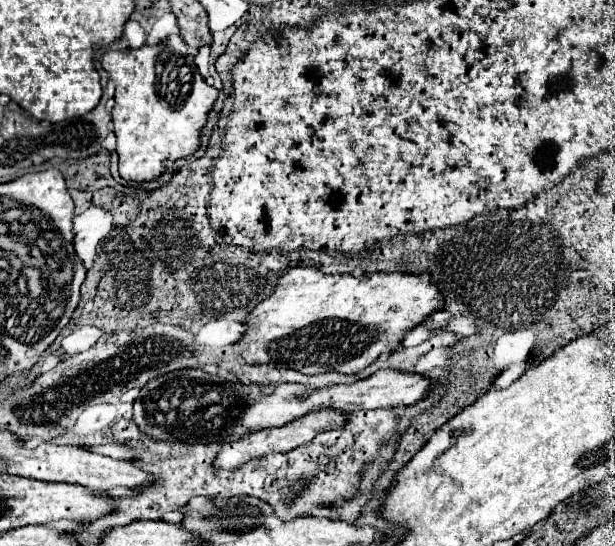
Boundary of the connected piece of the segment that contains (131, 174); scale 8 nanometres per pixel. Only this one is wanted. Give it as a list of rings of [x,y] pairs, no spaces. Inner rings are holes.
[[[169,35],[155,45],[143,45],[139,49],[125,51],[101,51],[101,65],[109,79],[115,83],[115,107],[113,107],[113,133],[117,135],[119,175],[127,181],[151,181],[159,177],[171,161],[191,155],[199,147],[199,129],[205,125],[207,113],[217,99],[217,89],[209,85],[195,65],[195,53],[187,53],[181,35]]]

